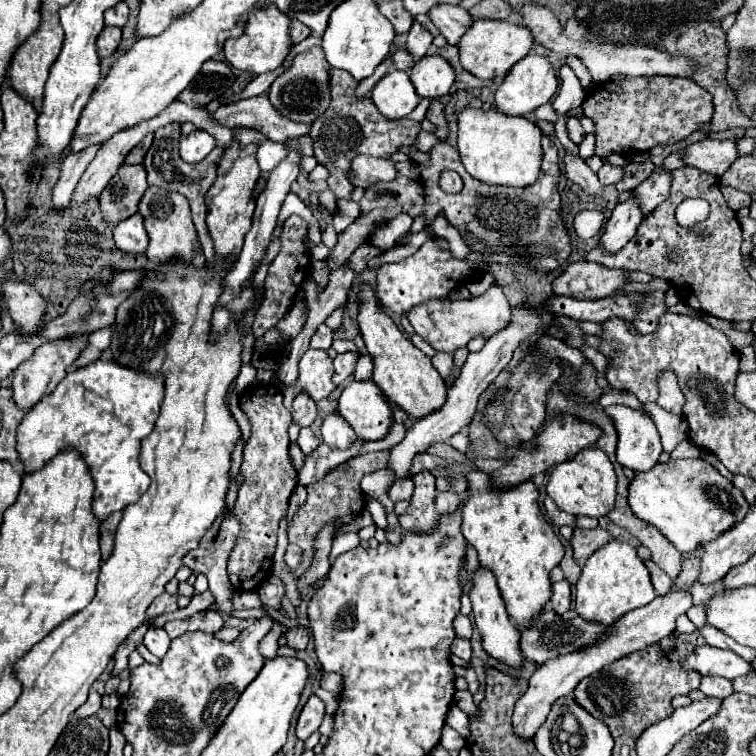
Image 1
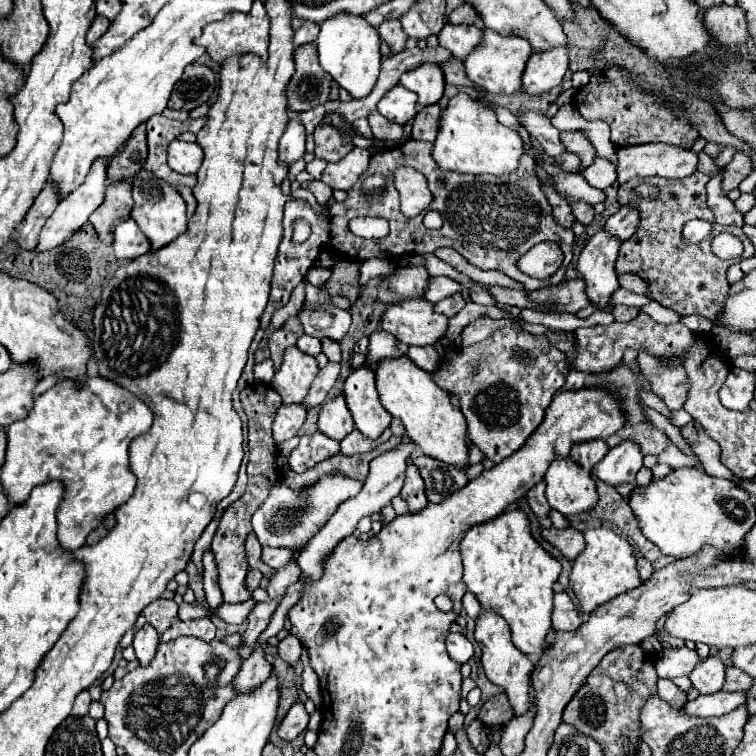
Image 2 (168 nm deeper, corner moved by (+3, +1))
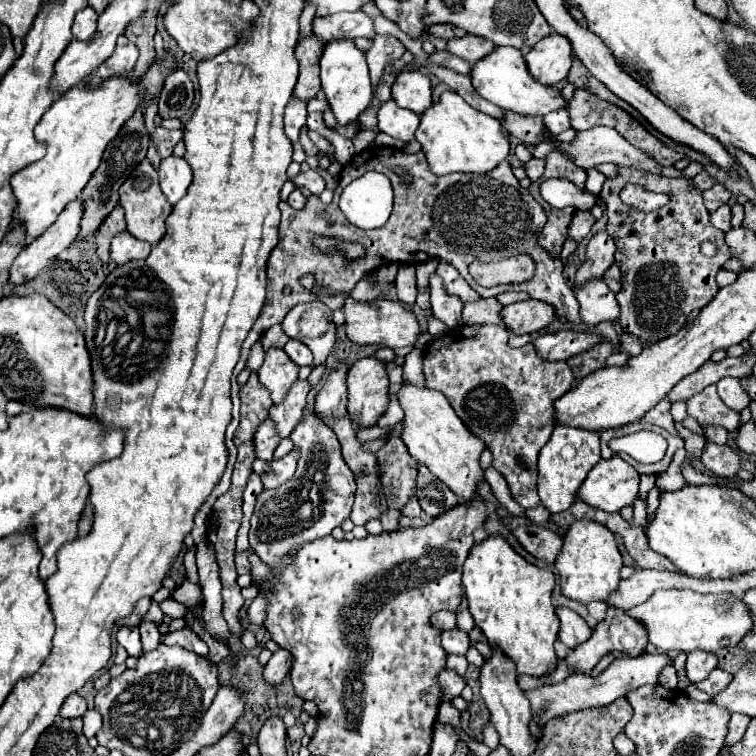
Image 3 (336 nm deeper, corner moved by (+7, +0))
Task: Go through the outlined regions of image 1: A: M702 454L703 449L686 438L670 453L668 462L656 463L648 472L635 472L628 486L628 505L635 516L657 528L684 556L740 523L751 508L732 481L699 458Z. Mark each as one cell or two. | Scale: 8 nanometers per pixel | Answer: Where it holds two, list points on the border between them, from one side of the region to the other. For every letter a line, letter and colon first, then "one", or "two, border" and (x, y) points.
A: two, border (698, 458), (684, 459), (670, 460)

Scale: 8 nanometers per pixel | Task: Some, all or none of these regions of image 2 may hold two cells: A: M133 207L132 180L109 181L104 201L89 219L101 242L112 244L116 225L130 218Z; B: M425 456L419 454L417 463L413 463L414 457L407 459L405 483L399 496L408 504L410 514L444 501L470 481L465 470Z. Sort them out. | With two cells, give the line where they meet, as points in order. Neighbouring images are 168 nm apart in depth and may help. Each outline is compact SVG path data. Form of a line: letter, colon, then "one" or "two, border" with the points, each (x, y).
A: one
B: two, border (415, 463), (424, 484), (425, 496), (429, 503)

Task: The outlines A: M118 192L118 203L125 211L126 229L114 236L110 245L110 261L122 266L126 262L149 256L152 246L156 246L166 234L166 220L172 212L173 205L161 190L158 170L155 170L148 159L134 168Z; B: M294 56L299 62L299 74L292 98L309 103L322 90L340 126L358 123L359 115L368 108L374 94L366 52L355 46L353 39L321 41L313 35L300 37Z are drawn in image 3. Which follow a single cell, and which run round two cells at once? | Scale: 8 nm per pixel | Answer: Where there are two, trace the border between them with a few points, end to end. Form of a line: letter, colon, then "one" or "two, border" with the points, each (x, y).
A: two, border (125, 229), (135, 237), (148, 241), (152, 245)
B: two, border (324, 41), (319, 58), (319, 78), (322, 89)

